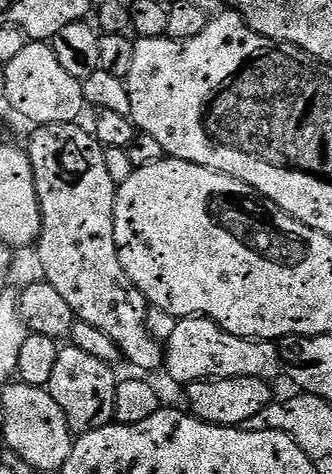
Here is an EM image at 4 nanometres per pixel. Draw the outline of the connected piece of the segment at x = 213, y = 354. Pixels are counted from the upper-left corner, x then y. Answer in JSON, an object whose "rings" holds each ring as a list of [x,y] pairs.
{"rings":[[[181,318],[176,323],[174,334],[170,336],[164,351],[163,369],[176,382],[187,384],[190,382],[203,382],[214,378],[263,378],[272,380],[272,377],[282,370],[280,351],[277,343],[272,340],[258,338],[239,338],[226,332],[217,322],[210,318]]]}

